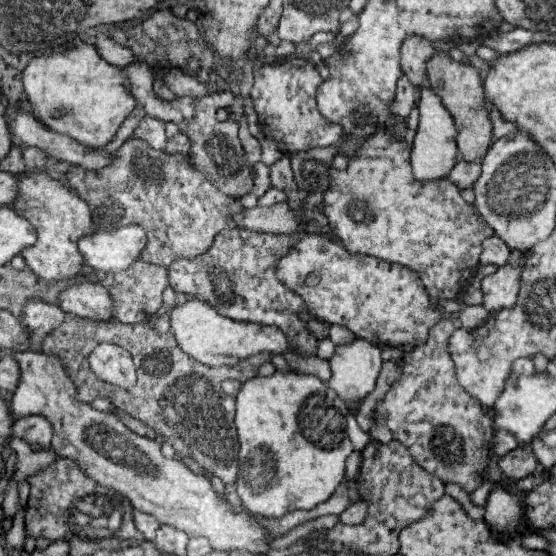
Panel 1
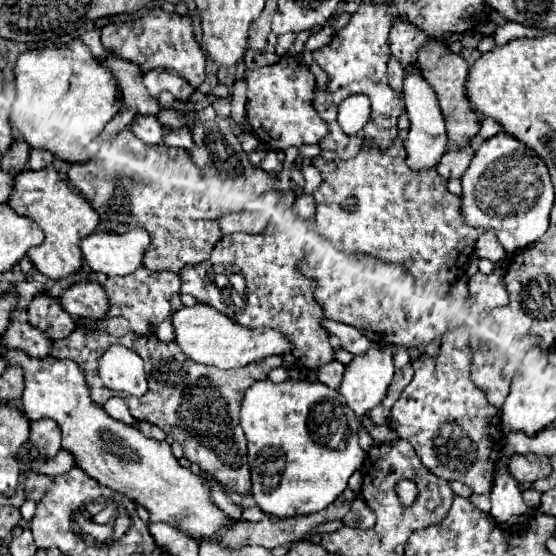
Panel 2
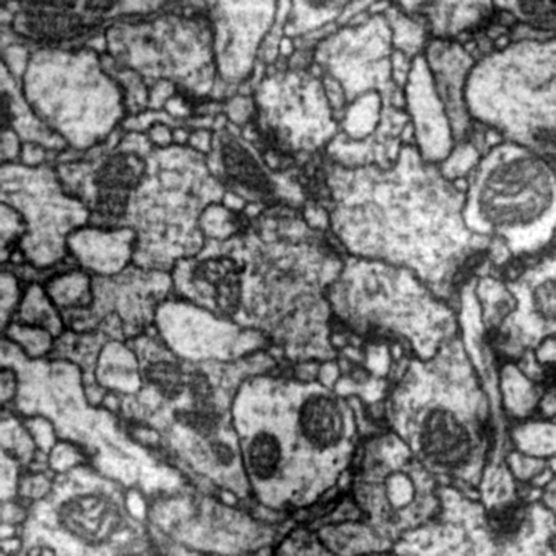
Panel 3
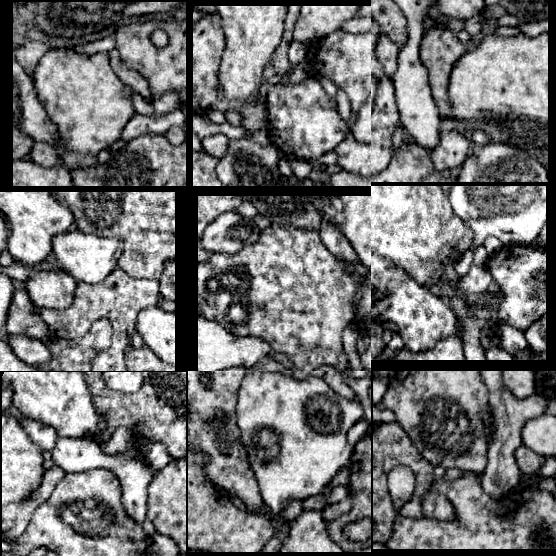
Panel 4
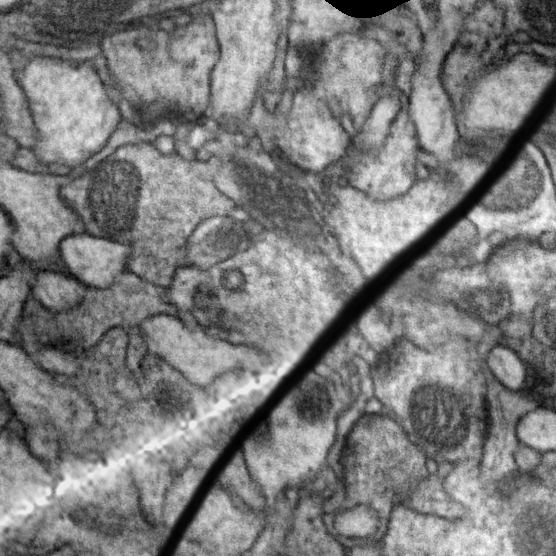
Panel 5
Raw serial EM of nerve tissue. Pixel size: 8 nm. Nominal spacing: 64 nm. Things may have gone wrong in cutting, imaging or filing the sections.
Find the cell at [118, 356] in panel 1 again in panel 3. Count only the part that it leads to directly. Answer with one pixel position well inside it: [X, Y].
[118, 370]

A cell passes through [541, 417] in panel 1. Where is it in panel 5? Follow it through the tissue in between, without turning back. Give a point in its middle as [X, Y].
[502, 363]

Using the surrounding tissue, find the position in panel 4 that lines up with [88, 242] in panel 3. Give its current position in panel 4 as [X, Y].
[77, 248]

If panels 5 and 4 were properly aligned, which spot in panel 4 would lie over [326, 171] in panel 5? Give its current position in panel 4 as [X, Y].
[323, 158]

